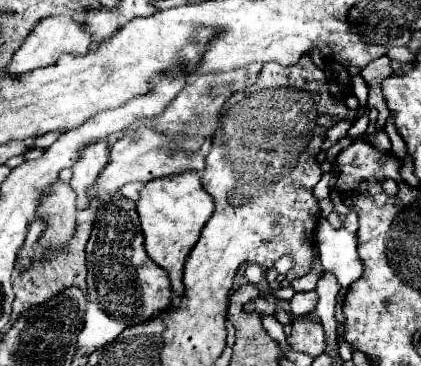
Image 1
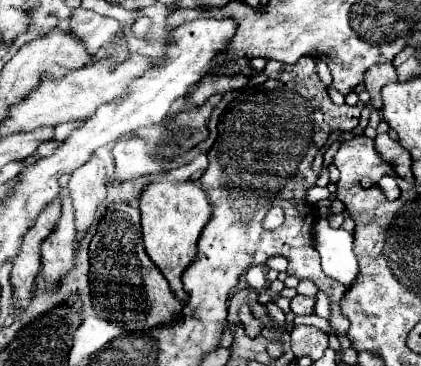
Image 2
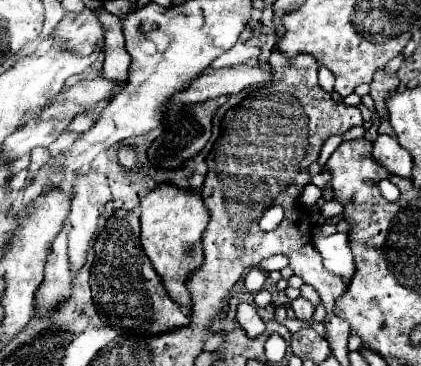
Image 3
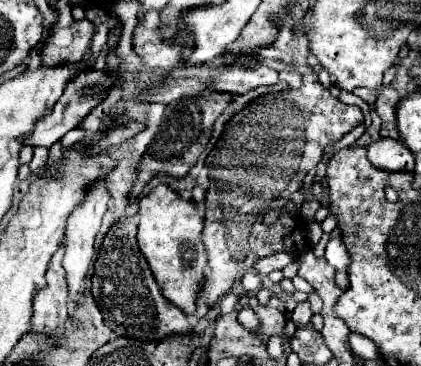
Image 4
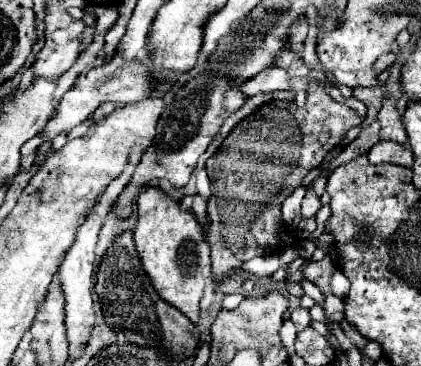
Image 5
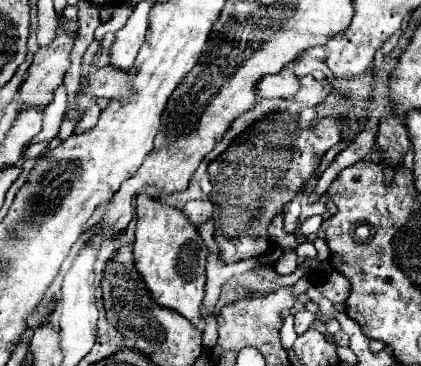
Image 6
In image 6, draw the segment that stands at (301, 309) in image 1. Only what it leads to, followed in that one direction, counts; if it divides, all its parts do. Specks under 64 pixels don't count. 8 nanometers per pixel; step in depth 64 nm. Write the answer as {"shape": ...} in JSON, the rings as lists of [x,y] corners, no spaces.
{"shape":[[[298,310],[294,314],[294,326],[296,326],[296,334],[302,334],[306,332],[314,322],[314,314],[308,312],[308,310]]]}

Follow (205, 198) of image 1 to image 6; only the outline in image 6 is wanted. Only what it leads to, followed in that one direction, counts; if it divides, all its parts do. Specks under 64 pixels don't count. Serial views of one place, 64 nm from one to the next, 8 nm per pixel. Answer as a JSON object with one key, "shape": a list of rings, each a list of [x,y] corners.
{"shape":[[[140,194],[136,200],[136,240],[134,262],[142,274],[150,294],[160,306],[172,308],[188,318],[194,326],[200,320],[200,304],[206,284],[206,262],[210,248],[204,244],[198,228],[178,208],[162,204],[160,200]]]}

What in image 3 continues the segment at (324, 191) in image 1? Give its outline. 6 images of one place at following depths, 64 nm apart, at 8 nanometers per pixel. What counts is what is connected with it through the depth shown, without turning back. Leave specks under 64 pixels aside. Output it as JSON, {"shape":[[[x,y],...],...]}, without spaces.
{"shape":[[[310,183],[304,187],[304,190],[300,196],[300,202],[303,206],[310,207],[315,205],[318,199],[322,196],[322,189]]]}

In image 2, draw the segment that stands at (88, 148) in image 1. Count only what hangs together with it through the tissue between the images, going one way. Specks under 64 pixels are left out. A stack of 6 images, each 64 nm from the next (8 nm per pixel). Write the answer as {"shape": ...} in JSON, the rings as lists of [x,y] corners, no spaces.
{"shape":[[[92,154],[92,158],[76,168],[72,172],[72,178],[68,182],[68,190],[74,198],[74,212],[76,212],[76,230],[78,230],[78,240],[86,234],[96,206],[106,198],[106,182],[110,178],[110,172],[114,168],[112,158],[100,158]]]}

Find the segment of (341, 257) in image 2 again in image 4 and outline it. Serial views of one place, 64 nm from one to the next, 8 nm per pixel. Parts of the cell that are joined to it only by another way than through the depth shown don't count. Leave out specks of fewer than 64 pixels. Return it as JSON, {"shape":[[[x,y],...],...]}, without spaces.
{"shape":[[[336,236],[336,238],[330,238],[330,240],[328,240],[324,260],[326,260],[334,270],[340,270],[340,272],[346,272],[346,270],[348,270],[348,266],[350,266],[350,254],[348,254],[344,242],[342,242],[342,236]]]}

